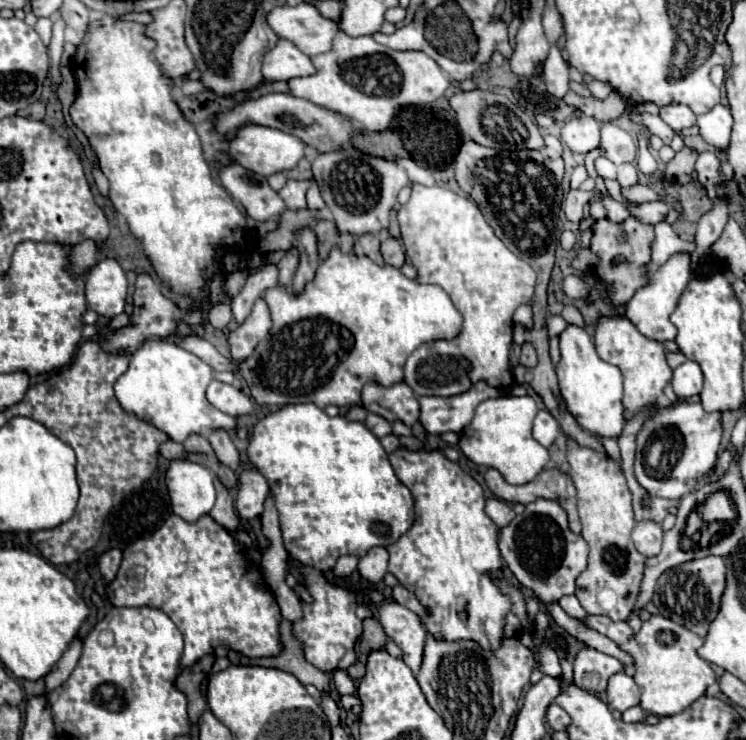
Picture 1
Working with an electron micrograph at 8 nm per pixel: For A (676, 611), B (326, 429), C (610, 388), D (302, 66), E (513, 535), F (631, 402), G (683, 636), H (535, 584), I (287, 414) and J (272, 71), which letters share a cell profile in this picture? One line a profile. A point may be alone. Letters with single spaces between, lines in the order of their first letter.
A
B I
C
D J
E H
F
G

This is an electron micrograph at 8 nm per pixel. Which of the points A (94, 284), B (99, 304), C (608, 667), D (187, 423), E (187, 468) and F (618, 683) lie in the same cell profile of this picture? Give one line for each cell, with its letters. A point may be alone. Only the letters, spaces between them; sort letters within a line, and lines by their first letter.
A B
C
D
E
F

